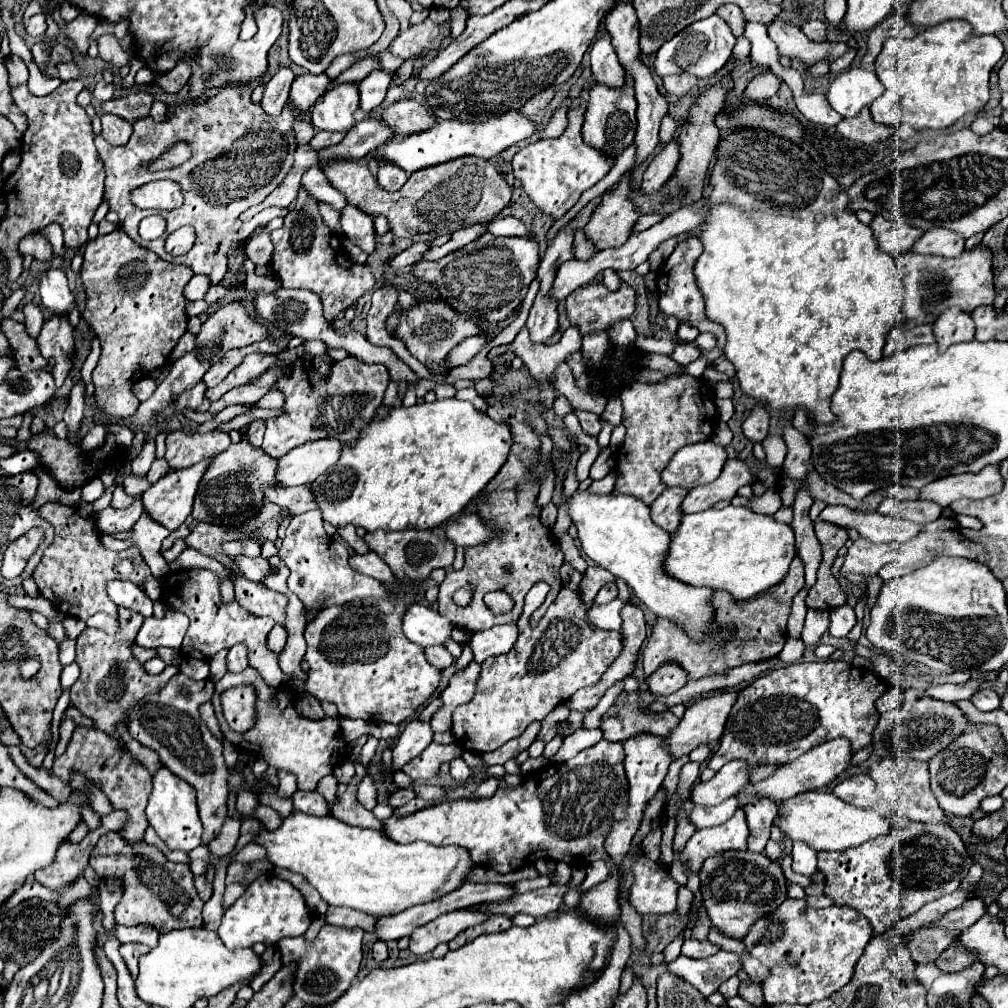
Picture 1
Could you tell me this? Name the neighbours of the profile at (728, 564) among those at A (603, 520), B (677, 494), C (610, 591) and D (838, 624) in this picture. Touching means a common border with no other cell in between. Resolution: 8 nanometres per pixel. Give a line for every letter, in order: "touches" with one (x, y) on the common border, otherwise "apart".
A: touches (676, 576)
B: touches (679, 525)
C: apart
D: apart

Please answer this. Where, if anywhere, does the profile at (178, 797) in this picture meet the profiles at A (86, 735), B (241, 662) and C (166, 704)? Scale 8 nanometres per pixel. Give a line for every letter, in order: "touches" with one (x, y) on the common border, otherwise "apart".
A: touches (147, 800)
B: apart
C: touches (195, 798)

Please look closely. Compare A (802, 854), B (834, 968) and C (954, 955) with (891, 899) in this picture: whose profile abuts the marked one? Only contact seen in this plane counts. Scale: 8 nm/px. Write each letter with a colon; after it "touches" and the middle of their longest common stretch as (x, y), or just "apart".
A: touches (817, 860)
B: touches (860, 913)
C: apart

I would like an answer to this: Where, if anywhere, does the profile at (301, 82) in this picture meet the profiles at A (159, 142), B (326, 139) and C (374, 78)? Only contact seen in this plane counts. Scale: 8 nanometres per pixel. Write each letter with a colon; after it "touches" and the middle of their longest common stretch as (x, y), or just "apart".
A: touches (295, 105)
B: apart
C: apart

